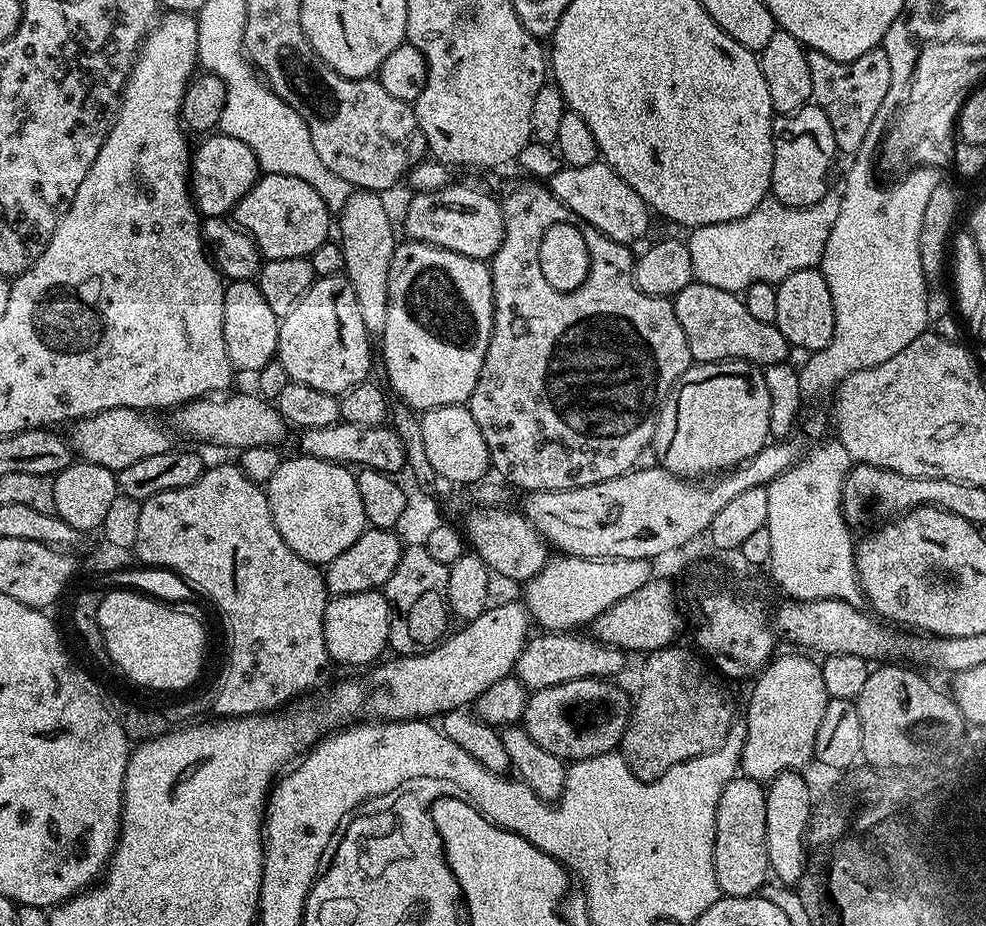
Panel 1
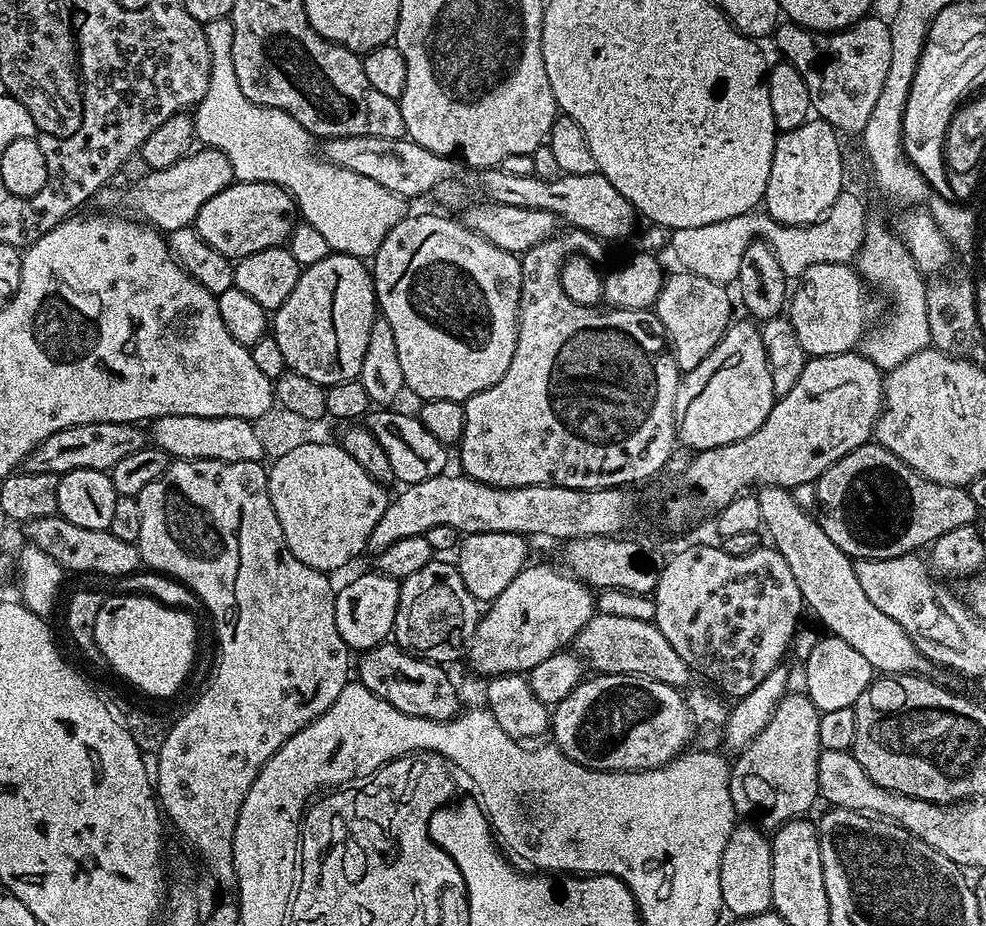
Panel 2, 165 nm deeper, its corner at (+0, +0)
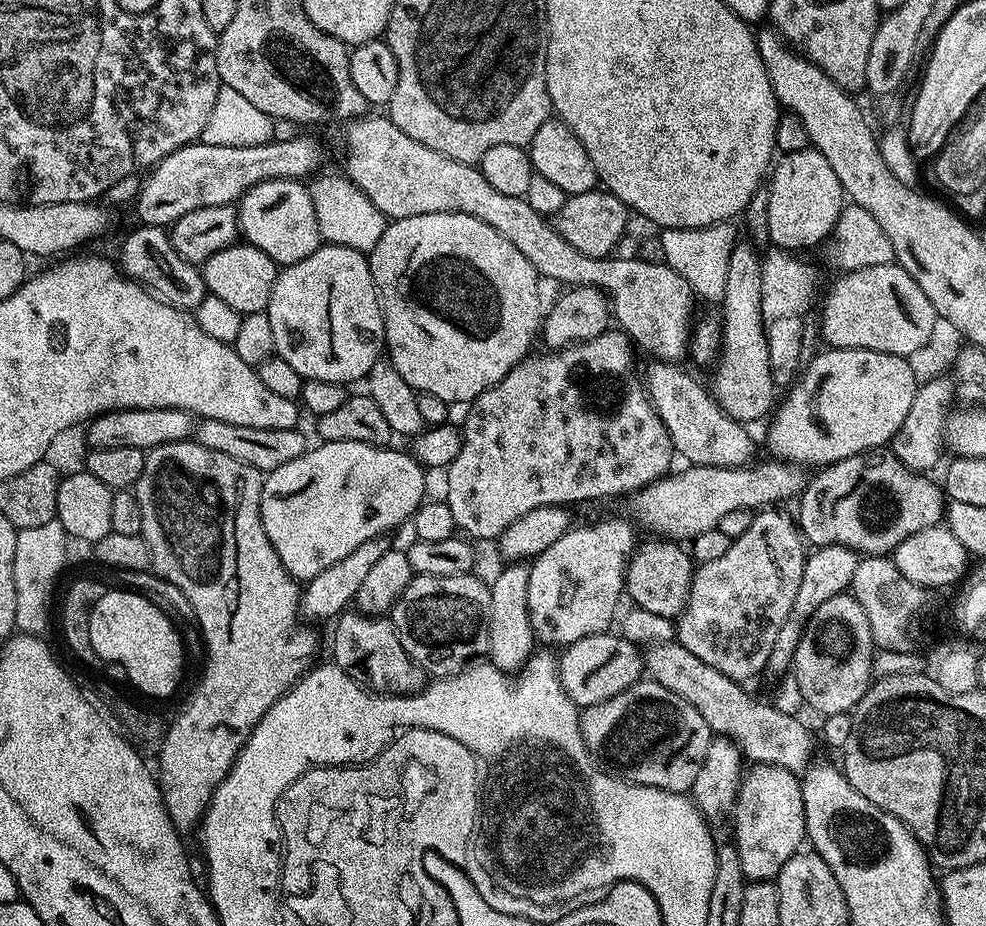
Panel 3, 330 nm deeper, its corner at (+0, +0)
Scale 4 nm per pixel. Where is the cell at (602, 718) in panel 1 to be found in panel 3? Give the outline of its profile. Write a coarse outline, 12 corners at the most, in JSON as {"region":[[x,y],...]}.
{"region":[[654,678],[583,709],[619,779],[691,793],[714,739]]}

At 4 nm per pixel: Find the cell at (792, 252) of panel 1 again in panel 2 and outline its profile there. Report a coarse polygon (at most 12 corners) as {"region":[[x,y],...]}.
{"region":[[851,190],[823,218],[786,226],[763,210],[677,228],[685,272],[728,286],[764,240],[788,278],[860,255],[870,223]]}

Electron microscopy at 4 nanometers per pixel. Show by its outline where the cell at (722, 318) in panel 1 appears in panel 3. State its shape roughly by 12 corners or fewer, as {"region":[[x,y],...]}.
{"region":[[347,121],[347,179],[385,218],[470,214],[541,277],[603,290],[659,361],[685,355],[692,287],[590,258],[524,197],[402,134]]}

